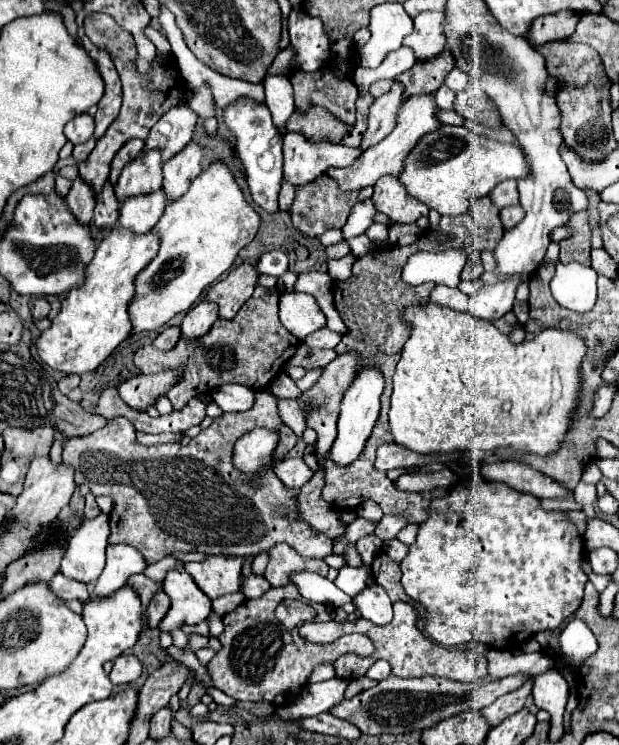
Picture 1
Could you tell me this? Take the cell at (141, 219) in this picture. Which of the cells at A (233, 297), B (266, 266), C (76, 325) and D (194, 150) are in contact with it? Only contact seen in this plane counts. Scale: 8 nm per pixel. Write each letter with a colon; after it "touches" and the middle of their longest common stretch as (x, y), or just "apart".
A: apart
B: apart
C: touches (132, 231)
D: touches (165, 194)

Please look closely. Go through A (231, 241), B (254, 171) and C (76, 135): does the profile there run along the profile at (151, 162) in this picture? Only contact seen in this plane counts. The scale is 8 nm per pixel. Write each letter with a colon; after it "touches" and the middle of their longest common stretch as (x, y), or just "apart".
A: apart
B: apart
C: apart

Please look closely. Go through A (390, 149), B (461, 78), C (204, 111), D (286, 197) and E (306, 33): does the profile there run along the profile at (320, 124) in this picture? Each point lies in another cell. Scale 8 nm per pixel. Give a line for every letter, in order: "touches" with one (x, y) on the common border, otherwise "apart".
A: apart
B: apart
C: apart
D: apart
E: apart

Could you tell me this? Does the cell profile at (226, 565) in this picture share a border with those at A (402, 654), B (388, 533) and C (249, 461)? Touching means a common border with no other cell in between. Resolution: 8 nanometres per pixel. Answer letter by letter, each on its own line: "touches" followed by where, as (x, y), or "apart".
A: apart
B: apart
C: apart

